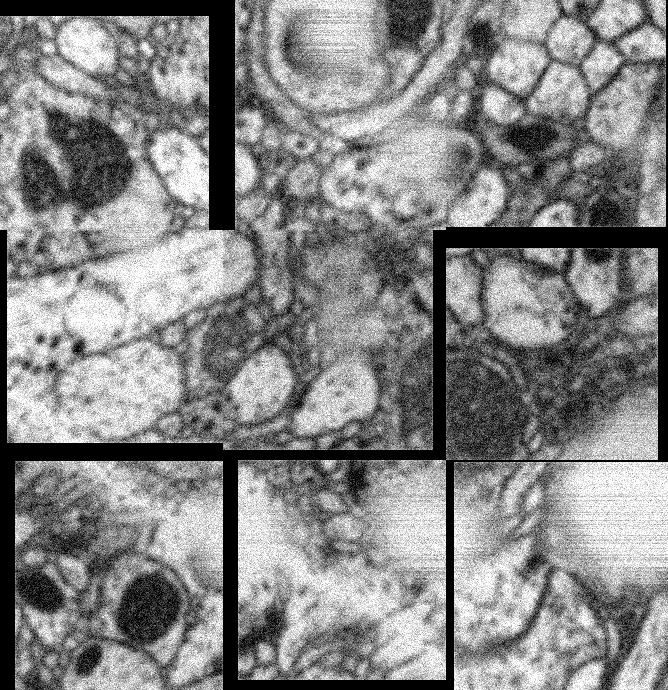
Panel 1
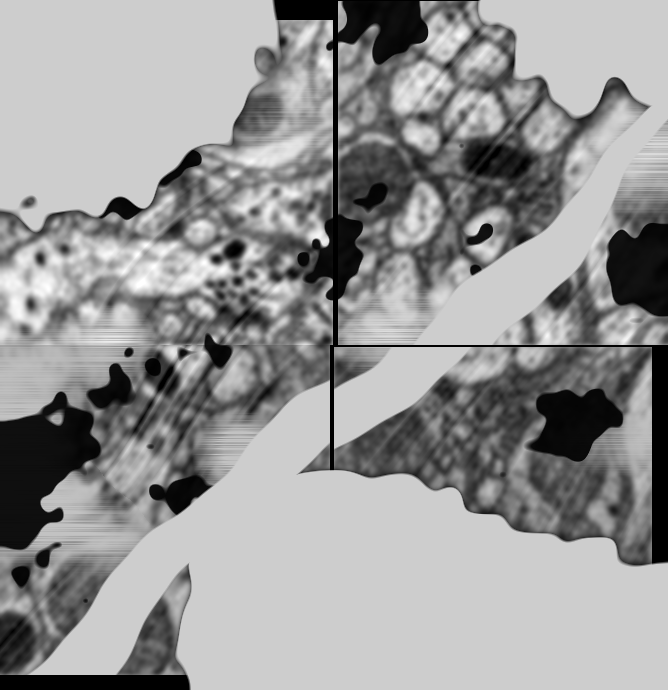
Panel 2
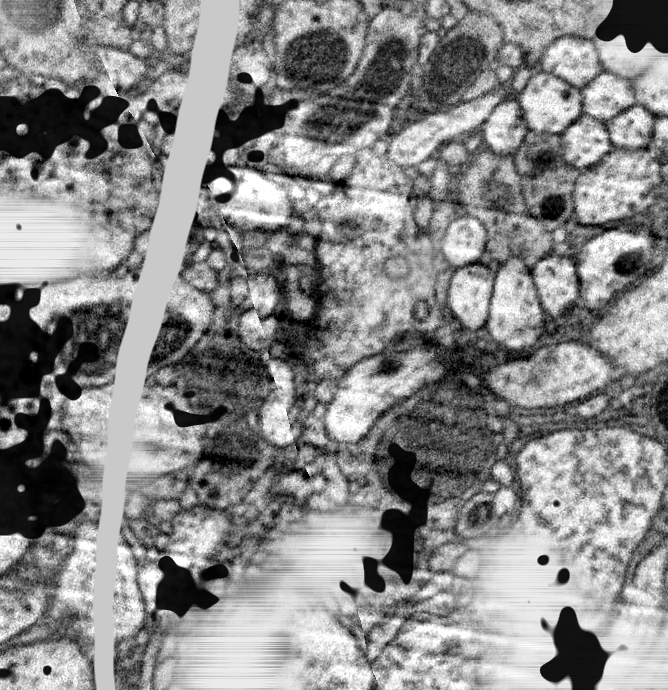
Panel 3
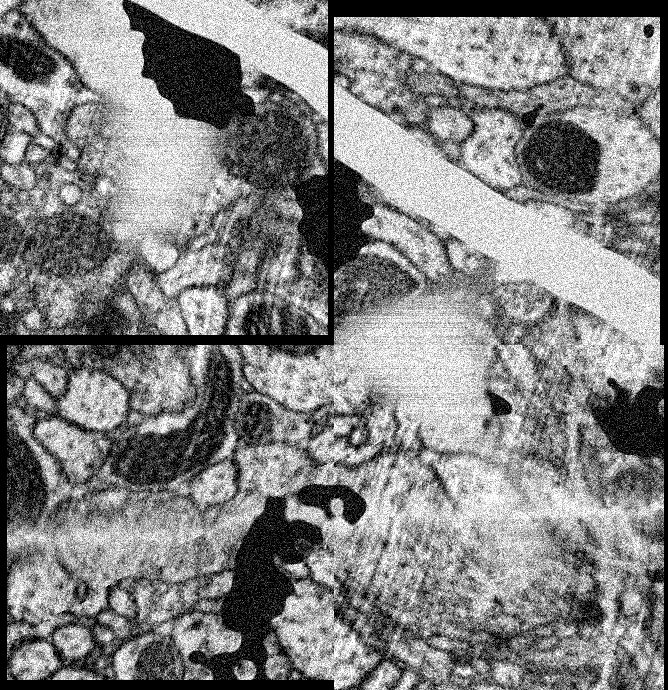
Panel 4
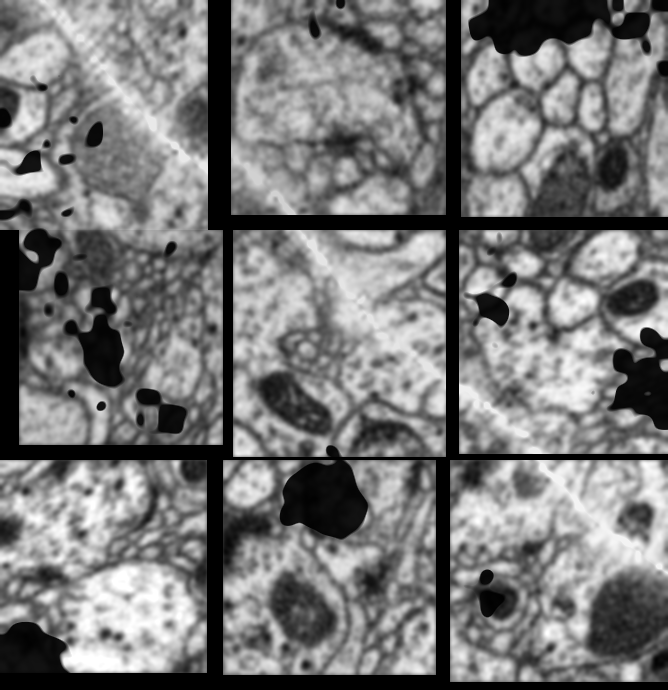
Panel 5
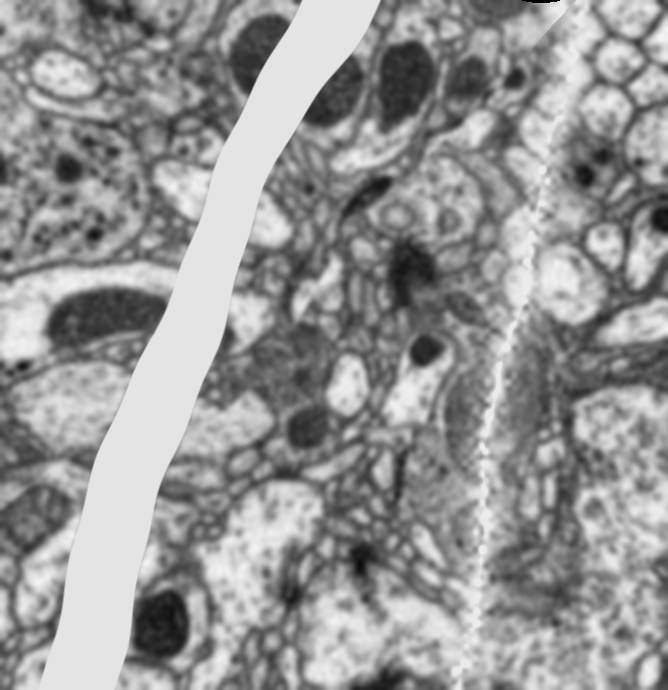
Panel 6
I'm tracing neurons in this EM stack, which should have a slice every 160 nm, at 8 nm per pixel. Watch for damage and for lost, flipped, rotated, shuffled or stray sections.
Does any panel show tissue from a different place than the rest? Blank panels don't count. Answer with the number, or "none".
4

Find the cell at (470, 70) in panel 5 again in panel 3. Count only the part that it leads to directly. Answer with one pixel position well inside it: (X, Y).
(573, 59)

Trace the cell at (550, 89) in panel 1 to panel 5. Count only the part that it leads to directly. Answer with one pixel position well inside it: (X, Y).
(501, 208)

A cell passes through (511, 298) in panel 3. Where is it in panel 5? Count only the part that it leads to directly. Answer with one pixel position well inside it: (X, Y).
(571, 305)

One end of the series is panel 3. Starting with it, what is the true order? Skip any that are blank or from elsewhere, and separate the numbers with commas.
3, 6, 1, 2, 5

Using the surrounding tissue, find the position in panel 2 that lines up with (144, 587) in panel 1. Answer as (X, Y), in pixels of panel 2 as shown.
(9, 617)

